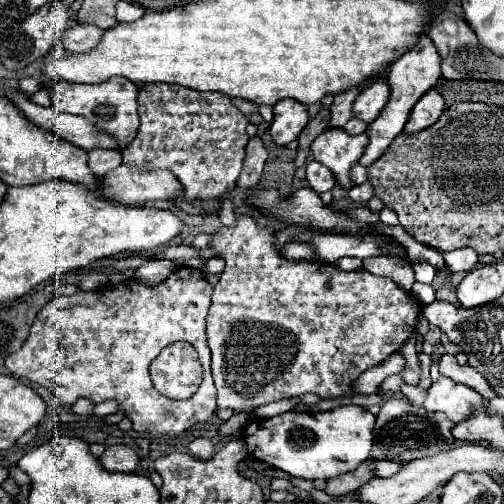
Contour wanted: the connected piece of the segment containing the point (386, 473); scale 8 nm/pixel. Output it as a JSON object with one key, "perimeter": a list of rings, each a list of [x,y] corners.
{"perimeter":[[[374,461],[374,475],[376,477],[390,477],[392,473],[396,473],[402,463],[392,463],[392,461]]]}

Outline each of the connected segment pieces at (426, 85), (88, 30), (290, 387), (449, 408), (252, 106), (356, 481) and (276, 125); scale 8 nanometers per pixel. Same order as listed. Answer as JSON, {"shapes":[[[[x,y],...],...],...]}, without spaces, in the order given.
{"shapes":[[[[422,35],[418,45],[412,47],[410,51],[406,51],[398,61],[392,63],[390,67],[390,73],[388,73],[388,87],[390,87],[390,99],[388,103],[384,105],[384,109],[380,111],[380,115],[368,125],[366,129],[366,135],[368,135],[368,145],[362,153],[362,159],[360,159],[360,165],[368,167],[372,165],[372,161],[380,159],[386,151],[388,151],[388,145],[392,143],[392,139],[404,131],[404,125],[408,121],[408,115],[412,111],[412,107],[418,103],[418,99],[430,91],[438,79],[440,79],[440,55],[436,51],[436,47],[432,45],[430,37]]],[[[78,23],[76,27],[72,27],[64,33],[62,45],[70,53],[88,53],[100,43],[102,35],[104,35],[104,29],[100,29],[96,25],[80,25]]],[[[252,215],[238,217],[234,227],[222,227],[212,235],[210,243],[226,259],[226,269],[214,287],[214,303],[206,317],[206,335],[212,349],[218,407],[232,409],[234,413],[252,411],[260,405],[304,393],[316,393],[322,399],[352,395],[352,381],[396,353],[416,329],[420,313],[416,297],[402,291],[392,279],[376,277],[364,269],[346,273],[324,261],[290,261],[272,243],[274,233],[258,227]]],[[[440,375],[430,385],[422,407],[428,411],[442,411],[448,415],[448,419],[460,423],[468,417],[468,411],[478,407],[482,401],[484,397],[480,397],[480,393],[476,393],[472,387],[454,383],[450,377]]],[[[232,99],[232,103],[244,113],[244,117],[246,117],[250,123],[256,123],[256,125],[262,123],[262,117],[260,117],[260,113],[258,113],[258,105],[256,105],[256,103],[250,103],[250,101],[244,101],[244,99]]],[[[366,461],[364,465],[360,465],[360,469],[352,471],[352,473],[344,473],[340,477],[332,477],[326,481],[326,493],[332,497],[342,497],[348,495],[352,491],[356,491],[360,485],[368,483],[372,479],[372,463]]],[[[282,99],[274,107],[274,121],[270,125],[270,135],[276,145],[286,145],[298,137],[298,133],[308,123],[308,111],[302,103],[294,99]]]]}

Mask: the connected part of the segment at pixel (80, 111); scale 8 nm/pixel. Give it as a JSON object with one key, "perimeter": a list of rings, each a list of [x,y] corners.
{"perimeter":[[[112,77],[100,85],[72,85],[68,81],[58,81],[54,85],[54,97],[52,107],[62,113],[74,113],[86,117],[90,123],[98,125],[108,135],[116,137],[122,145],[132,143],[132,139],[138,133],[138,115],[136,115],[136,97],[138,87],[124,79],[124,77]]]}

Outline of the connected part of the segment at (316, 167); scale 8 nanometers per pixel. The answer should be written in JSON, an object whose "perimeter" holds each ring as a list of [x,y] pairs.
{"perimeter":[[[312,161],[308,163],[306,167],[306,179],[308,179],[308,187],[312,187],[316,193],[322,193],[322,191],[330,191],[336,181],[334,181],[334,175],[328,171],[328,167]]]}

